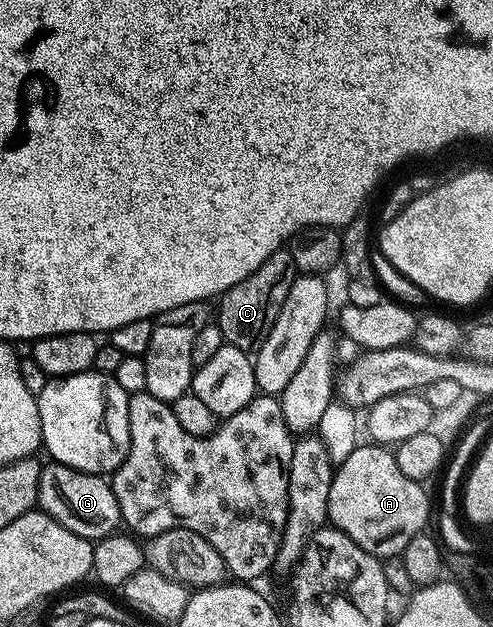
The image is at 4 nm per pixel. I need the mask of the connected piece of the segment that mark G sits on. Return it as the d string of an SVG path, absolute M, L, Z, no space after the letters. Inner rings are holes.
M47 463L40 468L37 505L42 512L57 519L57 523L92 543L112 536L121 525L119 504L111 490L110 480L97 473L82 473L73 467Z

